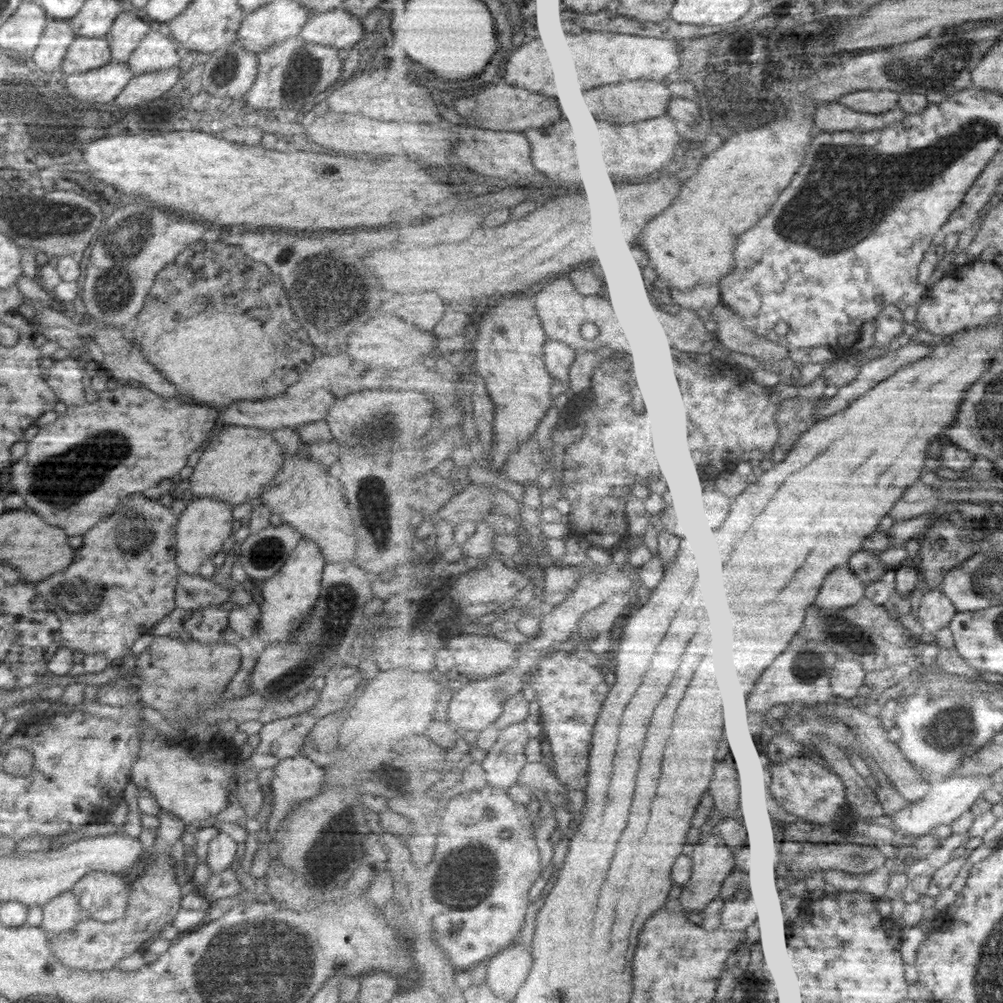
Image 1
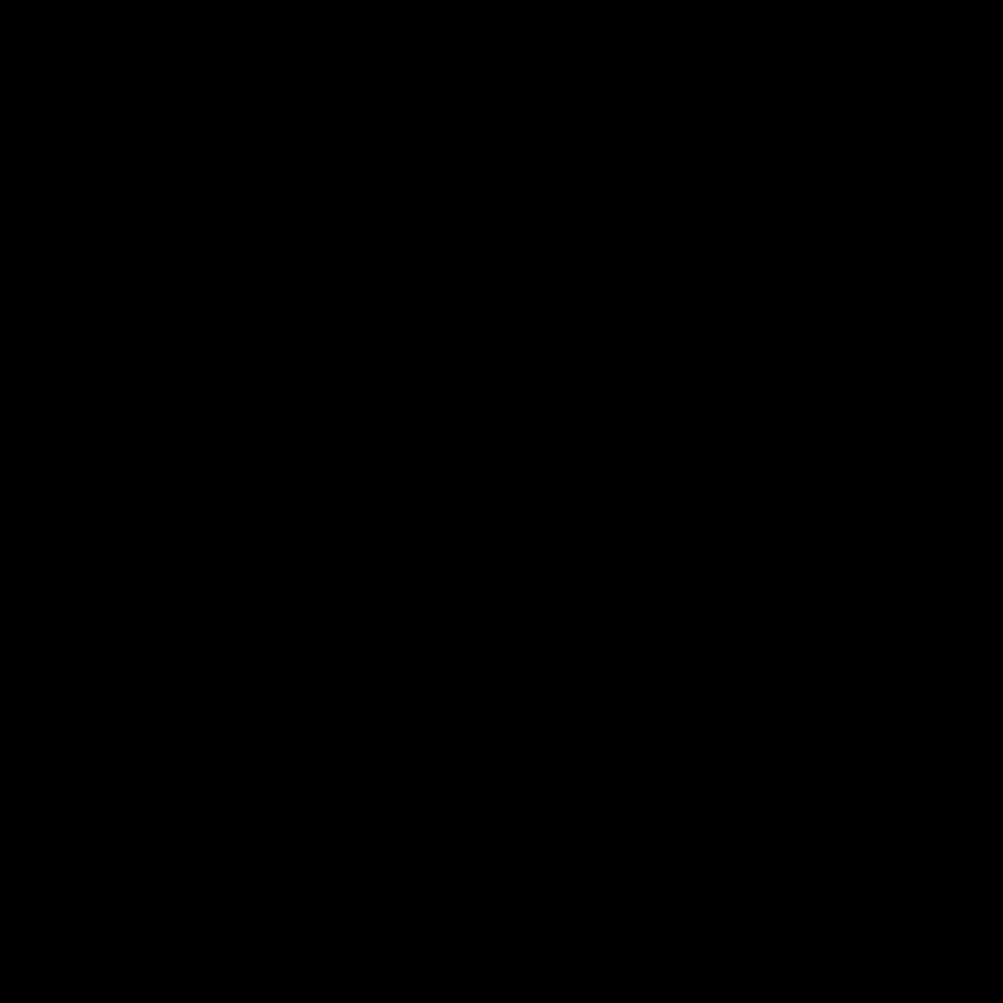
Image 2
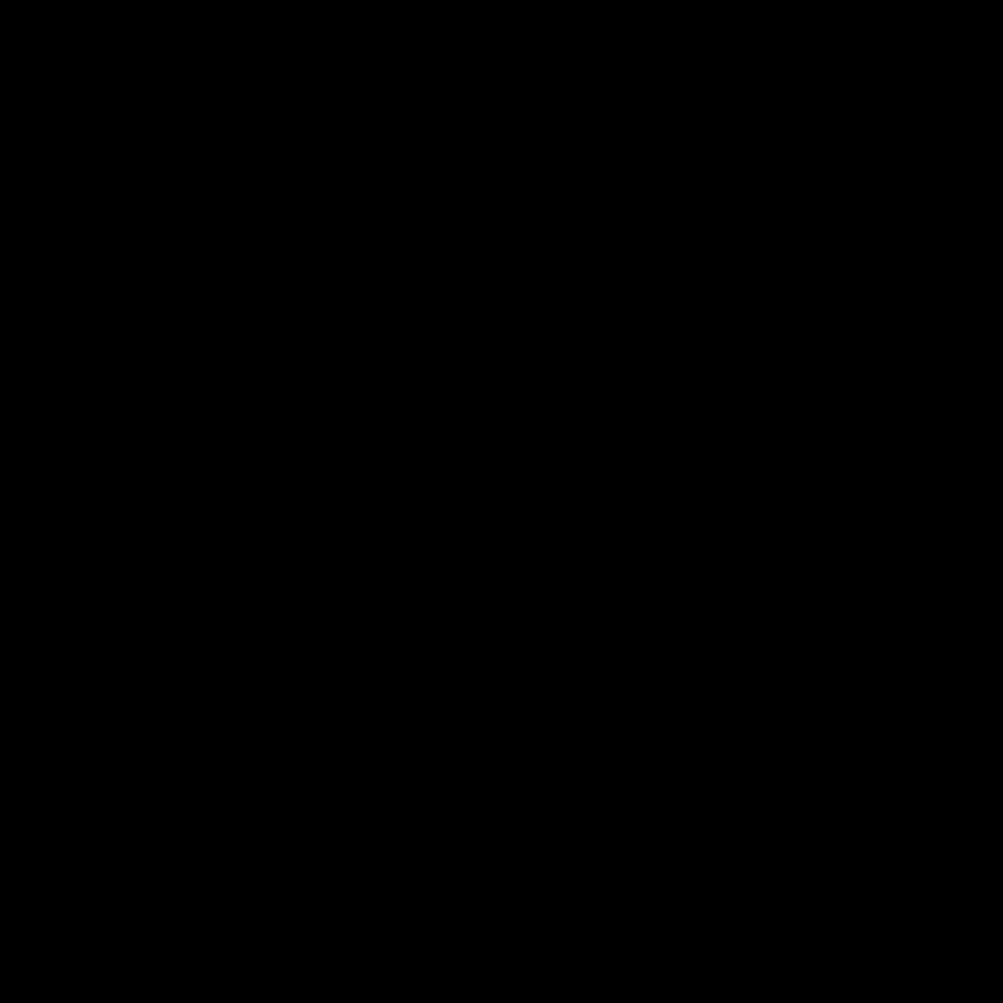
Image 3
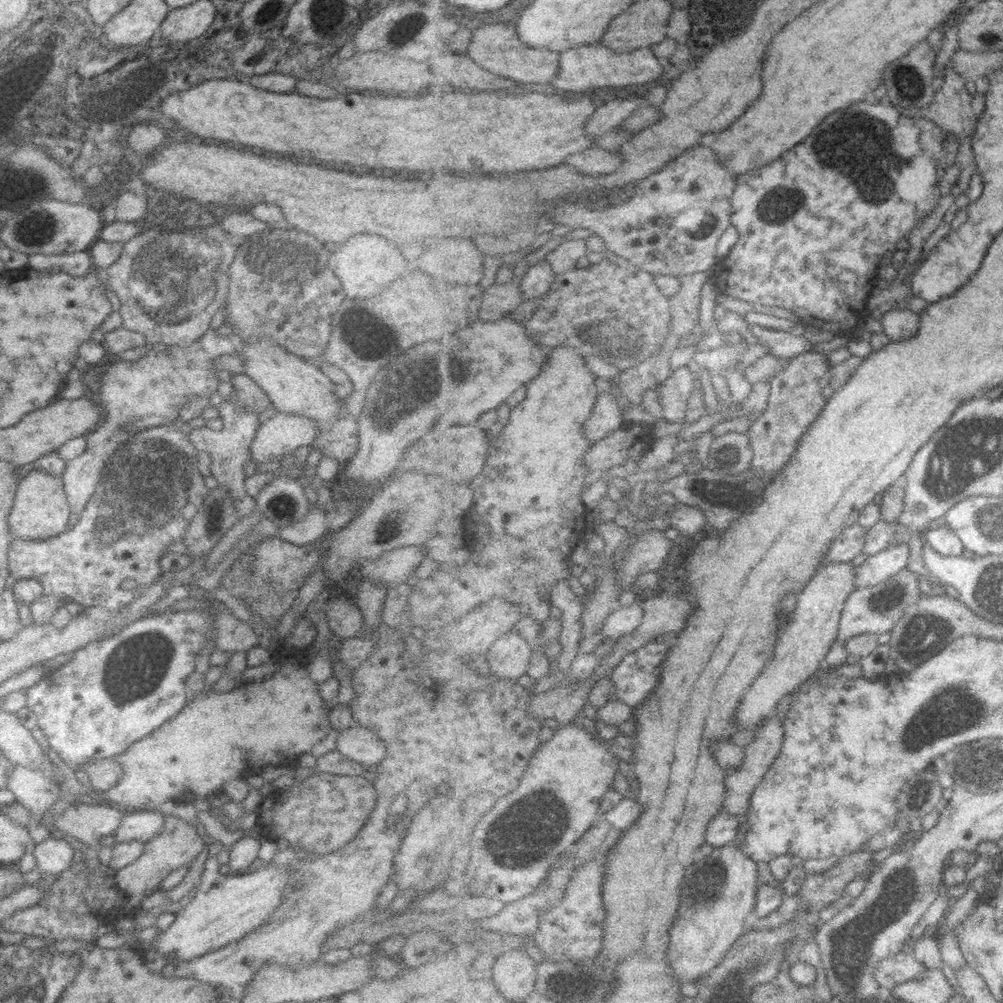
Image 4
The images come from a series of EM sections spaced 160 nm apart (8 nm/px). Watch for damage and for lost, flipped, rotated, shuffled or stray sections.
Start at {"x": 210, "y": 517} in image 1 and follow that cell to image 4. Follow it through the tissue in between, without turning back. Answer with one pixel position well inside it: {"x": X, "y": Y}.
{"x": 283, "y": 432}

